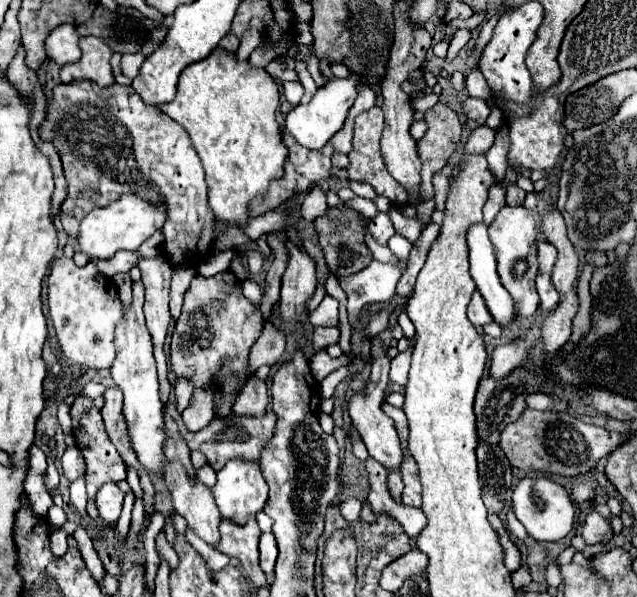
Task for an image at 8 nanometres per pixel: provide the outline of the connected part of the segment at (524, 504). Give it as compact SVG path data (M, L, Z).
M526 476L518 482L512 494L512 508L516 518L526 528L528 536L538 542L556 542L562 540L572 530L572 518L574 518L574 502L570 500L570 494L566 488L558 482L554 482L548 476Z

